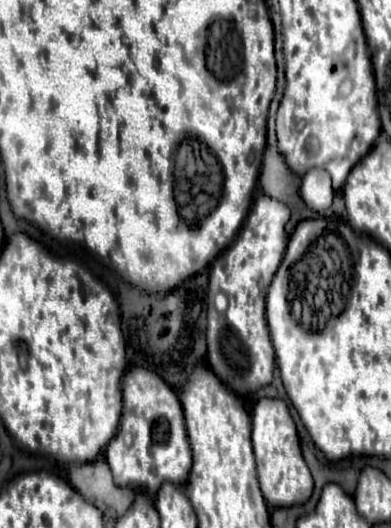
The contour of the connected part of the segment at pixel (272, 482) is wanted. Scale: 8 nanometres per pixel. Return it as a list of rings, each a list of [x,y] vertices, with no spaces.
[[[261,398],[253,408],[253,448],[263,496],[269,506],[305,504],[313,494],[313,476],[303,460],[295,422],[281,398]]]

